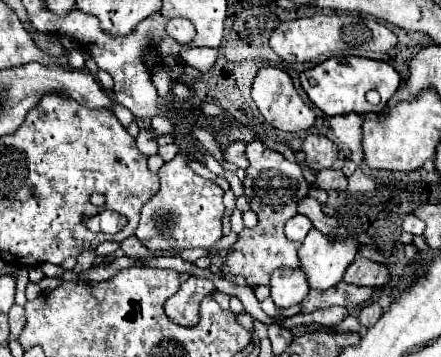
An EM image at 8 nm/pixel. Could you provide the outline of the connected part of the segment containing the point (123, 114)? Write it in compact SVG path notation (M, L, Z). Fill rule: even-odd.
M113 102L113 108L111 108L111 110L113 110L113 114L117 116L117 120L119 120L123 126L129 126L129 124L135 120L135 116L133 116L125 106L119 106L117 102Z

